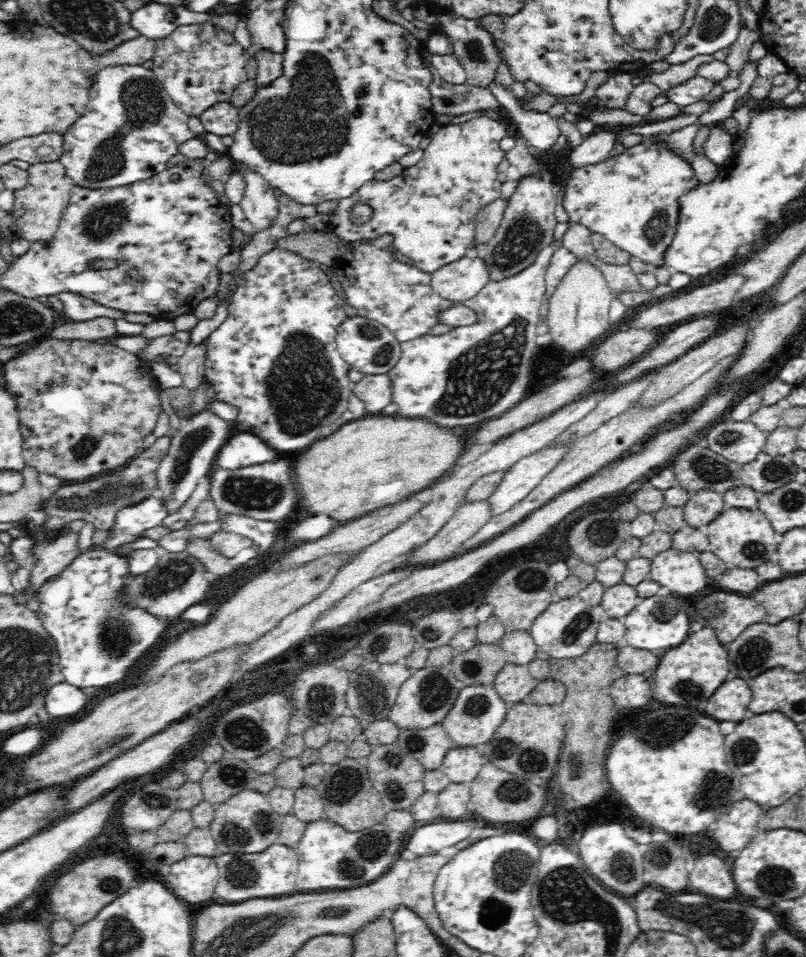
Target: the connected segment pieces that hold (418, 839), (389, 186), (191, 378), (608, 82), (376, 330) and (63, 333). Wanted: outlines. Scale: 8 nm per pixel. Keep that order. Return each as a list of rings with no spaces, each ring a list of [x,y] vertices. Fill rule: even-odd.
[[[440,822],[417,828],[410,836],[406,847],[416,856],[438,854],[447,846],[454,846],[468,838],[470,832],[476,828],[472,822]]]
[[[476,116],[462,124],[440,126],[436,134],[431,135],[430,143],[423,150],[422,159],[415,165],[403,169],[401,175],[392,180],[382,181],[370,179],[364,183],[350,198],[338,199],[336,208],[332,210],[332,218],[326,224],[325,232],[333,232],[340,240],[348,243],[362,239],[378,240],[390,234],[393,236],[391,246],[402,256],[410,258],[412,264],[422,272],[430,275],[447,264],[469,256],[476,256],[476,212],[481,206],[496,200],[501,193],[498,182],[499,164],[505,158],[505,151],[500,149],[499,142],[508,136],[508,128],[501,120],[488,116]],[[358,201],[374,207],[374,216],[366,224],[352,224],[348,213],[350,207]]]
[[[189,344],[182,356],[178,358],[178,371],[183,378],[182,386],[194,394],[198,390],[198,386],[205,382],[204,374],[204,359],[205,359],[205,345]]]
[[[622,72],[607,76],[594,91],[597,104],[607,108],[625,108],[625,102],[632,92],[634,75],[631,72]]]
[[[362,316],[347,317],[337,328],[337,349],[341,357],[354,369],[366,375],[390,372],[401,357],[401,342],[384,325]]]
[[[96,317],[92,320],[72,321],[53,328],[49,337],[57,339],[84,339],[98,340],[112,338],[117,335],[114,319],[108,317]]]

